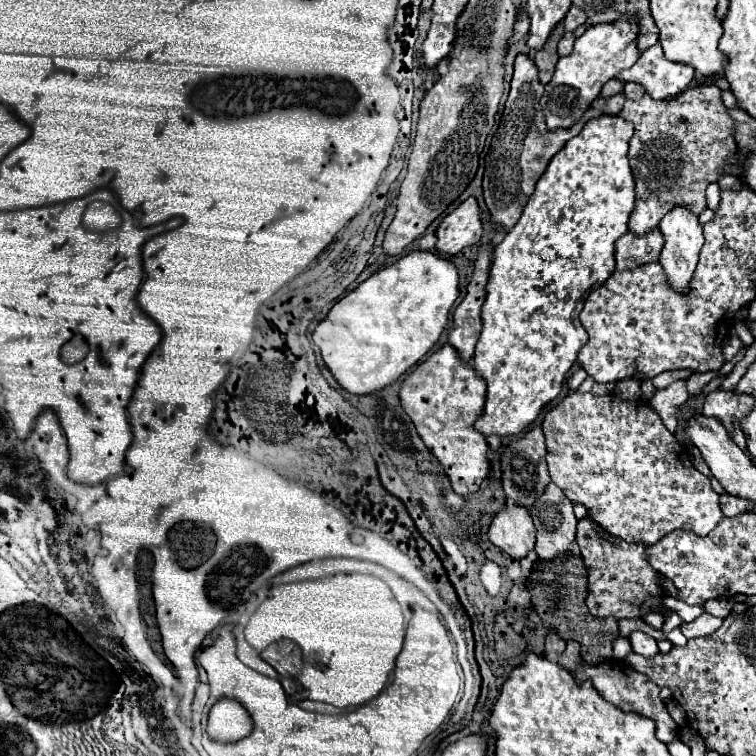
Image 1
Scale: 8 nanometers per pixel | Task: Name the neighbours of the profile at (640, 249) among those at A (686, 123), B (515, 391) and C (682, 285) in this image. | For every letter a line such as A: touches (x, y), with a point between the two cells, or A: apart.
A: touches (642, 234)
B: touches (614, 249)
C: touches (663, 243)

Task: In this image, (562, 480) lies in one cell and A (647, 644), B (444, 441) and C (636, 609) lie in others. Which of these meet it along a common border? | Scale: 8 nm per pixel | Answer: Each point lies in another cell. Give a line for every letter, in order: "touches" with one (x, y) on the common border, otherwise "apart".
A: apart
B: apart
C: touches (631, 542)

